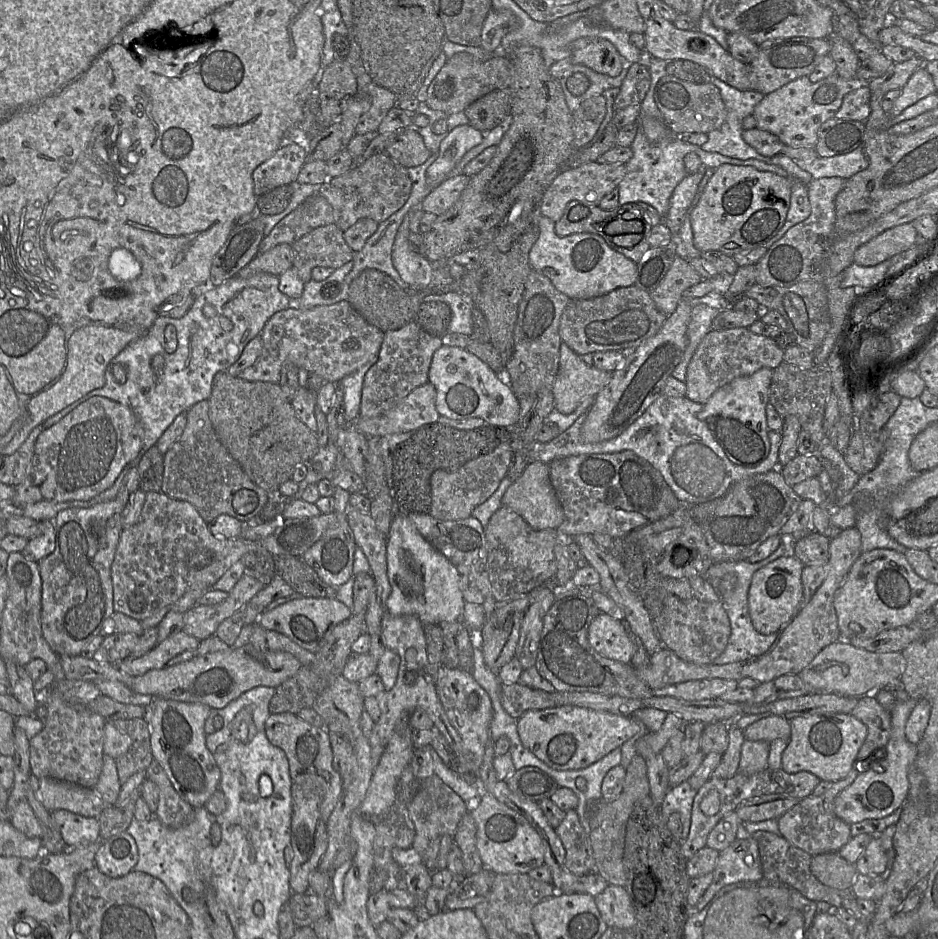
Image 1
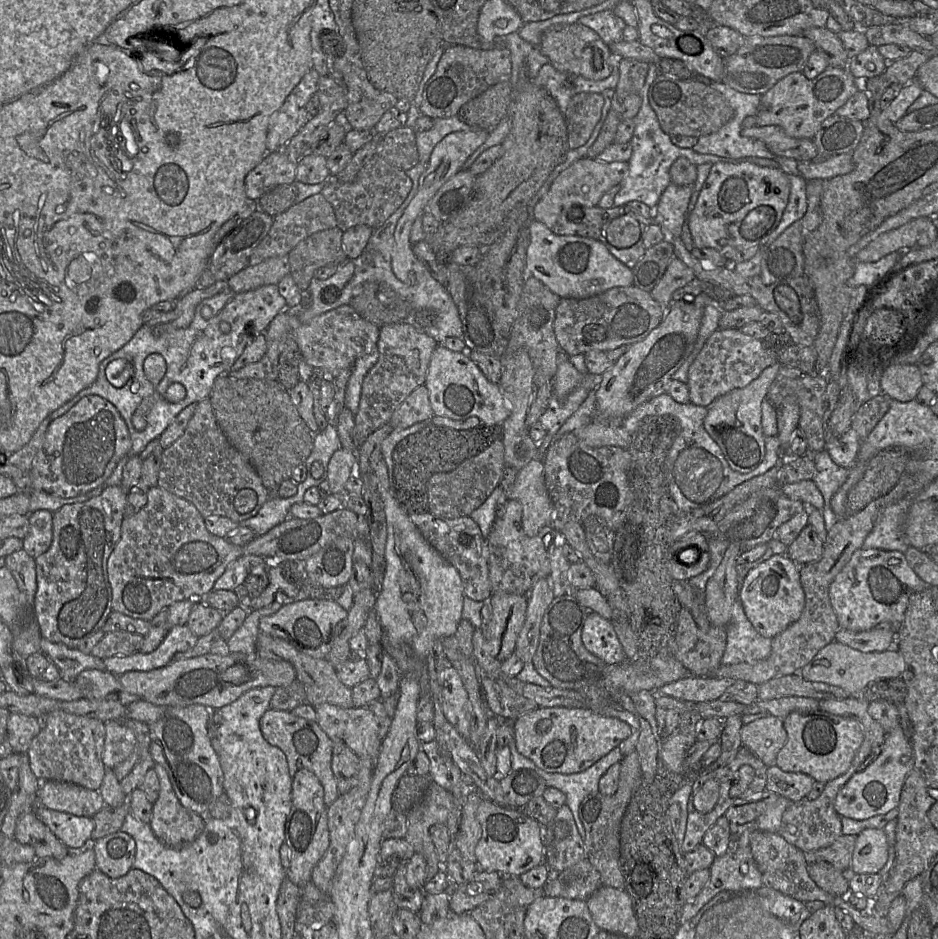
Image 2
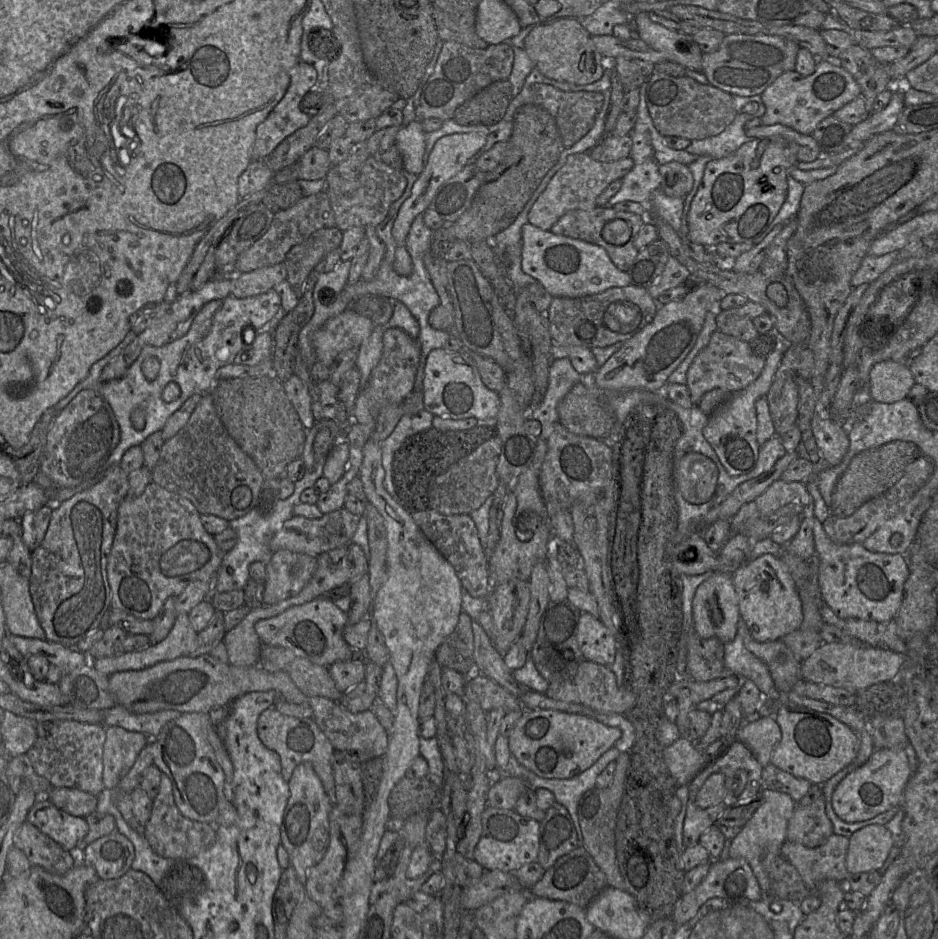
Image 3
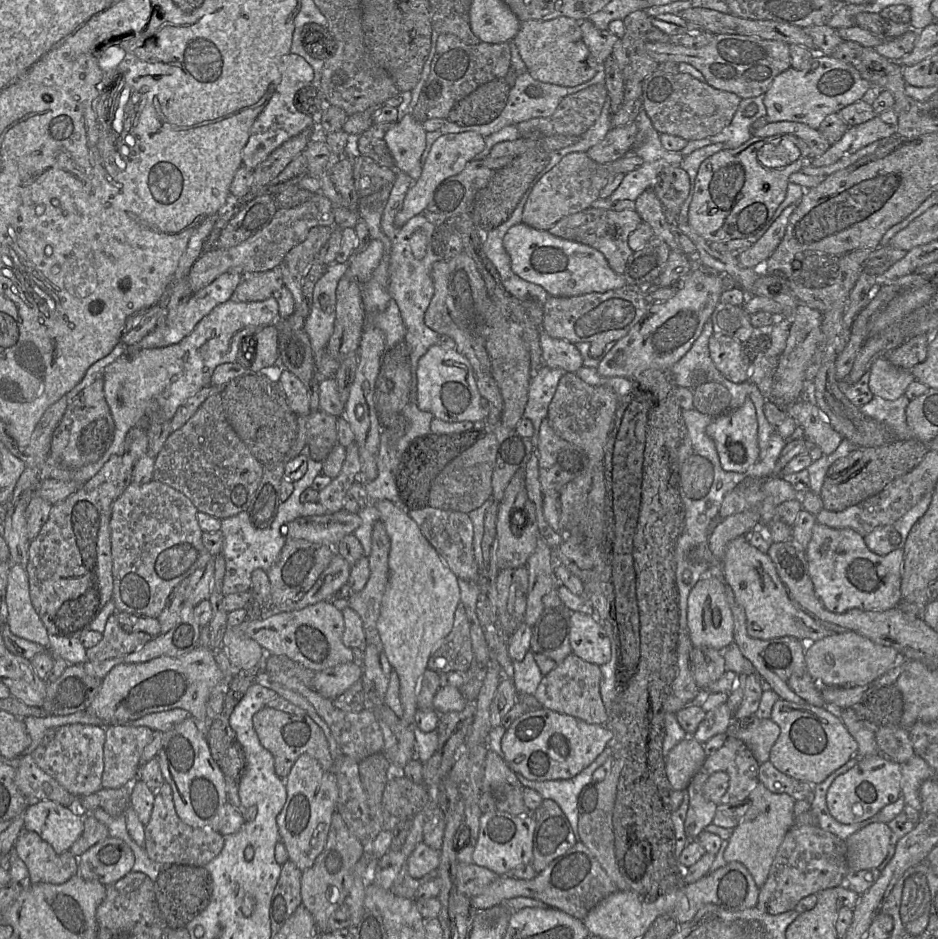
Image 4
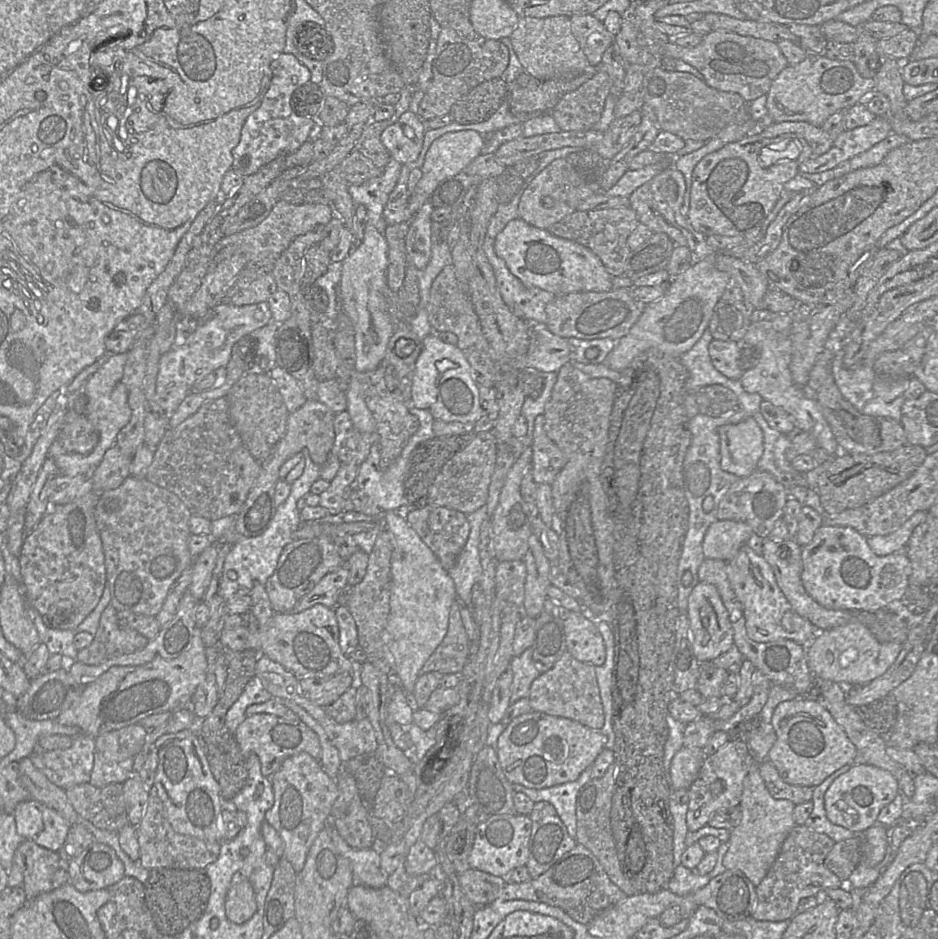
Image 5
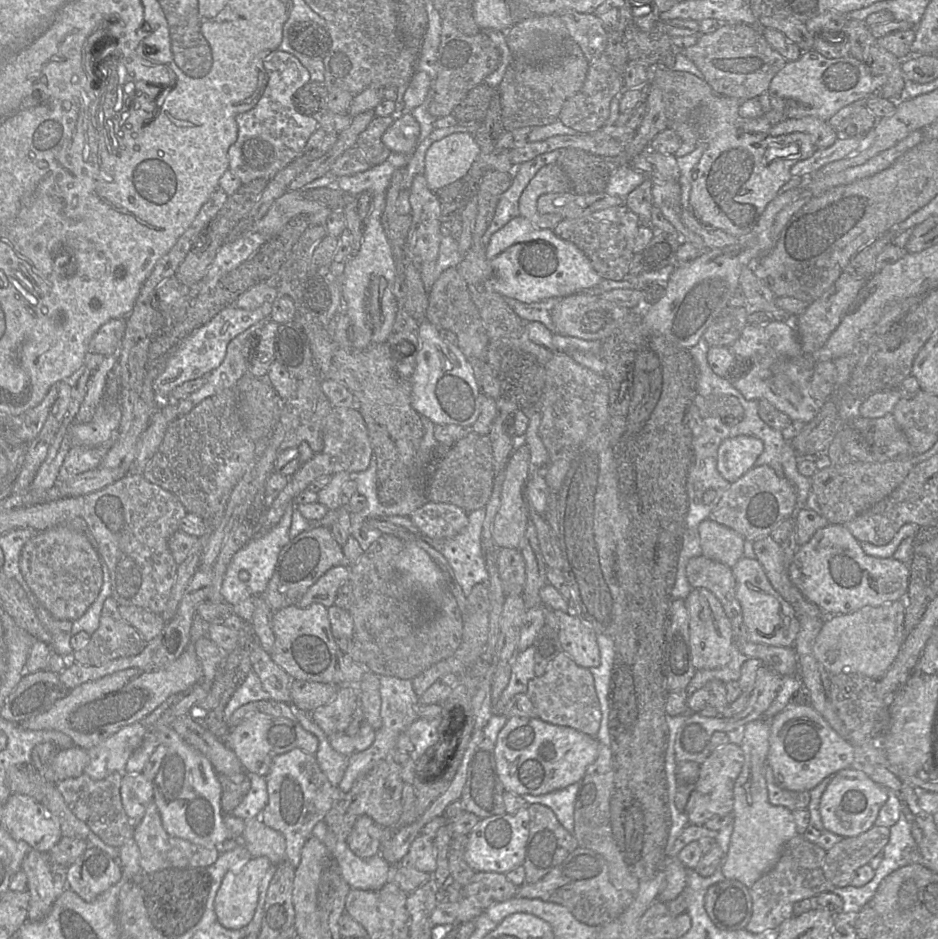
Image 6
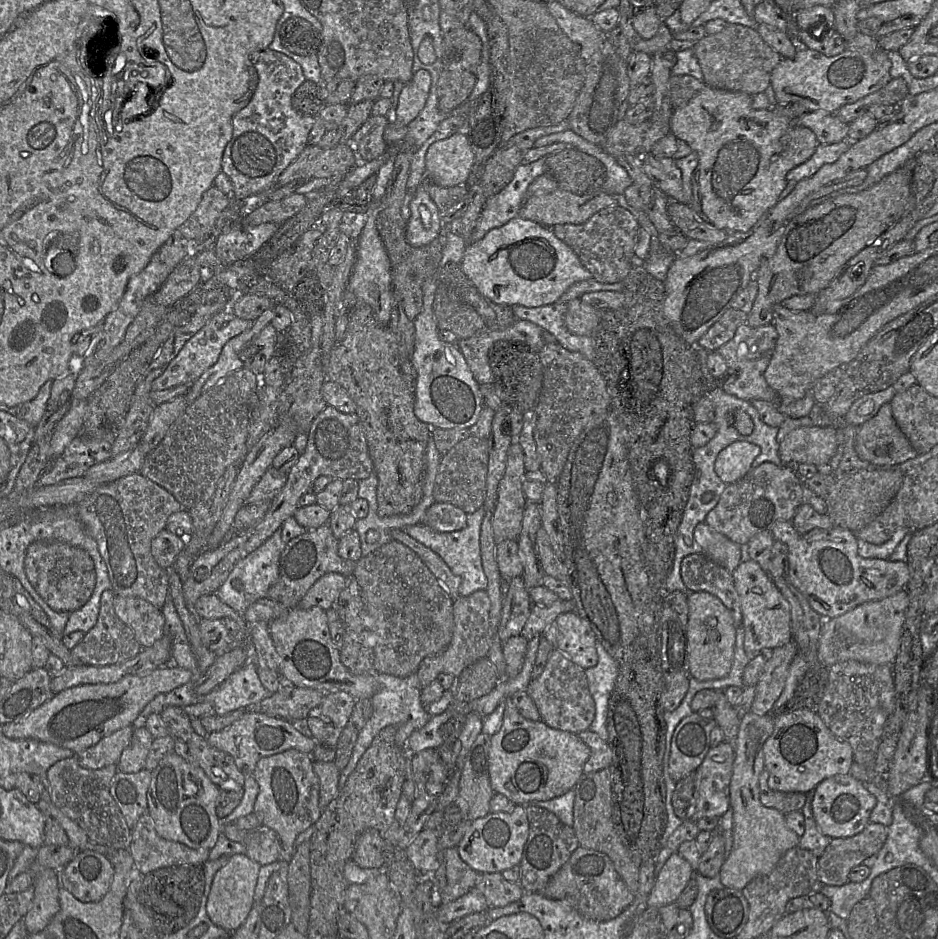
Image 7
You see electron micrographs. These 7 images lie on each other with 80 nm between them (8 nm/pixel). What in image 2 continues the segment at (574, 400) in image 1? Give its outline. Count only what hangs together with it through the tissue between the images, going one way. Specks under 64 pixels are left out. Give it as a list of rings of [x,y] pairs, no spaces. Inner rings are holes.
[[[559,348],[559,363],[552,381],[552,395],[563,400],[578,386],[587,390],[596,390],[600,376],[579,372],[570,362],[568,355]]]

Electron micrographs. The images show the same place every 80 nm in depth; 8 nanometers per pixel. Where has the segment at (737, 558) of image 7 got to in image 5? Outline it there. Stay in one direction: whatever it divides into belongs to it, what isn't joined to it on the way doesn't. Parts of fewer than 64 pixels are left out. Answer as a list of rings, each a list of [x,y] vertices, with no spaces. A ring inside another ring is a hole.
[[[724,520],[712,523],[702,543],[705,559],[729,562],[752,535],[752,528],[744,522]]]

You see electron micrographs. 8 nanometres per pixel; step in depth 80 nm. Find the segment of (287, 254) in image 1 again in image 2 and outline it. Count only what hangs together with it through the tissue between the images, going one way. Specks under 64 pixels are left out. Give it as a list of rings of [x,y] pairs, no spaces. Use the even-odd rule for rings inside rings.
[[[288,255],[273,257],[257,265],[248,265],[226,281],[226,287],[233,292],[246,292],[270,284],[278,284],[289,274]]]

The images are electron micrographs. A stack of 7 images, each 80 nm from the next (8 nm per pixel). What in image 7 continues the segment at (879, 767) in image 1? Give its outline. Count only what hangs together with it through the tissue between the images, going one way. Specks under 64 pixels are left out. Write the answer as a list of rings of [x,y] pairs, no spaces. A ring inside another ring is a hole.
[[[844,774],[829,777],[818,784],[811,805],[813,817],[820,831],[835,839],[852,837],[863,831],[870,822],[870,815],[876,803],[876,797],[862,782],[850,774]]]

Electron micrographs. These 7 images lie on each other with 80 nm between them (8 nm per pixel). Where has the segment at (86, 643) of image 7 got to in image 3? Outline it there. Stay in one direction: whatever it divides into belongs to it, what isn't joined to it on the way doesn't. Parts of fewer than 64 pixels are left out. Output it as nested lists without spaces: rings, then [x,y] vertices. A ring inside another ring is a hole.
[[[109,626],[101,640],[87,652],[90,660],[106,657],[119,657],[142,650],[151,644],[150,637],[143,634],[130,634],[117,626]]]

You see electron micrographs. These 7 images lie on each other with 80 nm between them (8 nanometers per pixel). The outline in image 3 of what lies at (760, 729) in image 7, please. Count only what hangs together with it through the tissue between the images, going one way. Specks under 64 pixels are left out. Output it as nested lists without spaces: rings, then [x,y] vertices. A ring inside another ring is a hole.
[[[761,790],[760,806],[730,844],[728,856],[743,858],[749,863],[760,888],[767,896],[770,896],[770,880],[762,864],[763,854],[767,847],[779,847],[781,851],[781,846],[786,841],[788,821],[796,805],[797,803],[786,793]]]

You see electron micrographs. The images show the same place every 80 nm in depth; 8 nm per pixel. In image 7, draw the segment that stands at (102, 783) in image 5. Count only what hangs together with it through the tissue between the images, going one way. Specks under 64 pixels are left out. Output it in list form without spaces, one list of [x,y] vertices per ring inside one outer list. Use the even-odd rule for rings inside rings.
[[[127,726],[104,737],[96,745],[74,753],[80,766],[97,770],[111,764],[118,764],[123,750],[129,745],[134,726]]]

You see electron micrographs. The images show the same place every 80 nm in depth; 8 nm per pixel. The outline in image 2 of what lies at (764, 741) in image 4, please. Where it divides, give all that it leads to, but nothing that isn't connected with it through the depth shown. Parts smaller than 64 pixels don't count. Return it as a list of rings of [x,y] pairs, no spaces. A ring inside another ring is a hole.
[[[767,716],[741,729],[742,746],[753,753],[767,767],[775,765],[777,754],[785,745],[787,733],[783,719]]]

